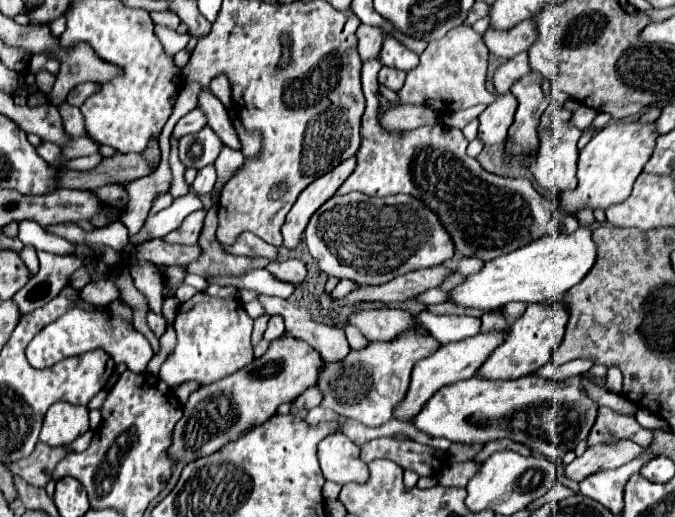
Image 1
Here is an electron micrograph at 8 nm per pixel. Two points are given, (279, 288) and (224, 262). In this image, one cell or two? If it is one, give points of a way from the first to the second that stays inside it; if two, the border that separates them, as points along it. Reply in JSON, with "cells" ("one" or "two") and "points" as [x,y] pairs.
{"cells":"two","points":[[207,278],[216,278],[221,276],[242,276],[248,274],[249,272],[255,271],[256,269],[266,268]]}

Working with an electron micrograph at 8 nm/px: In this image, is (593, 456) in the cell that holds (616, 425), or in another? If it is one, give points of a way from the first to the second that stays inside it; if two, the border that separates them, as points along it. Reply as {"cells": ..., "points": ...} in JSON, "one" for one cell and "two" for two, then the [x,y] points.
{"cells":"two","points":[[589,446],[594,446],[601,442],[631,439],[642,445],[642,447],[647,448]]}

